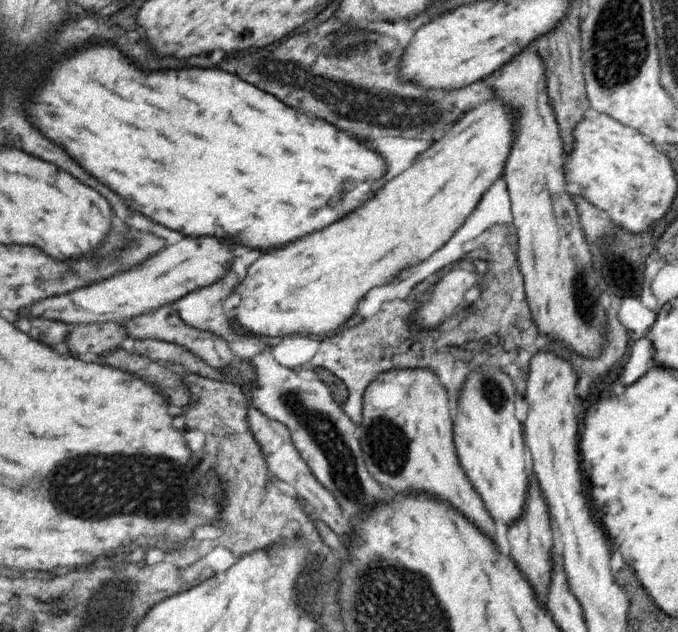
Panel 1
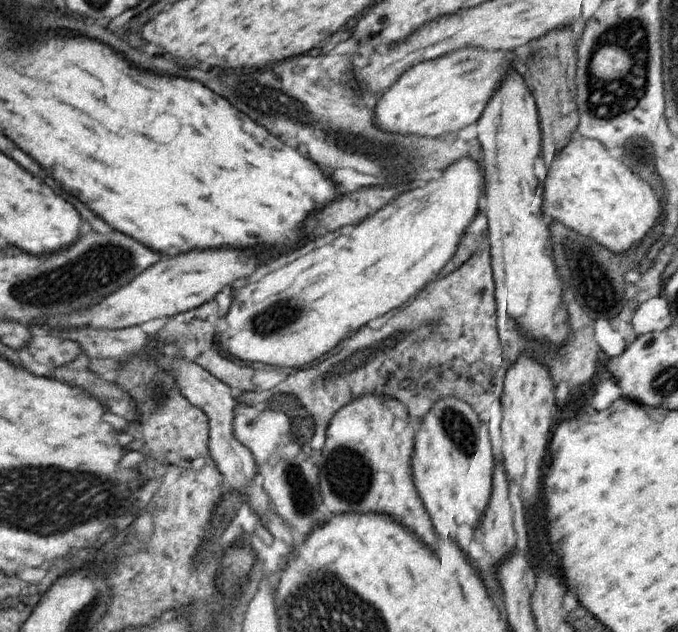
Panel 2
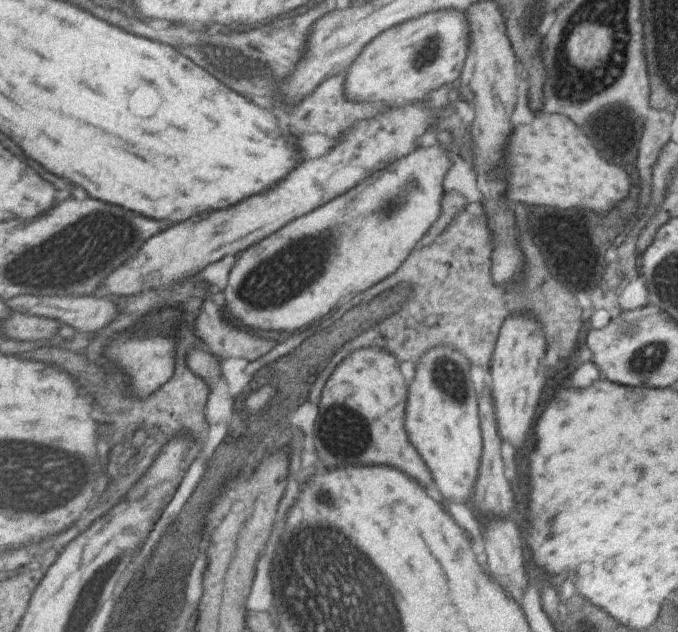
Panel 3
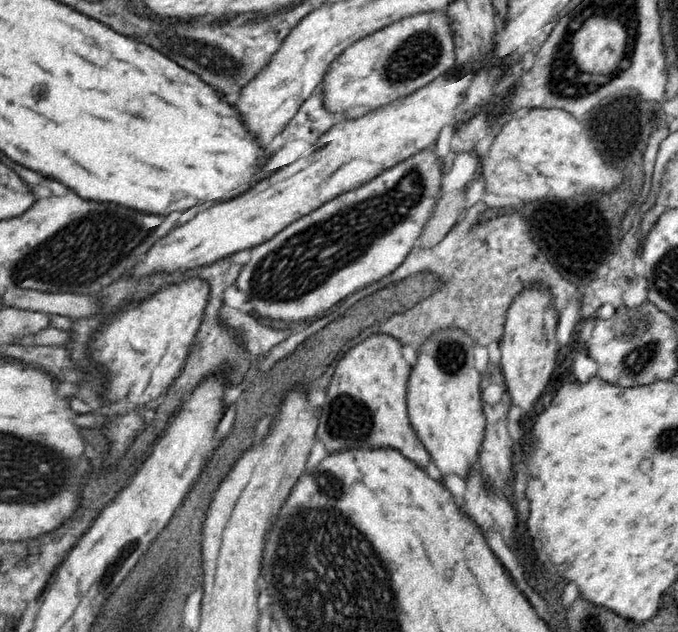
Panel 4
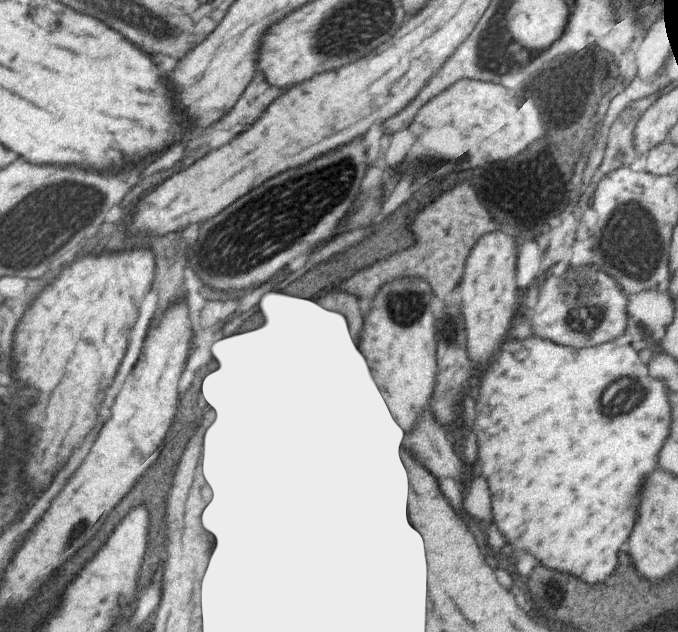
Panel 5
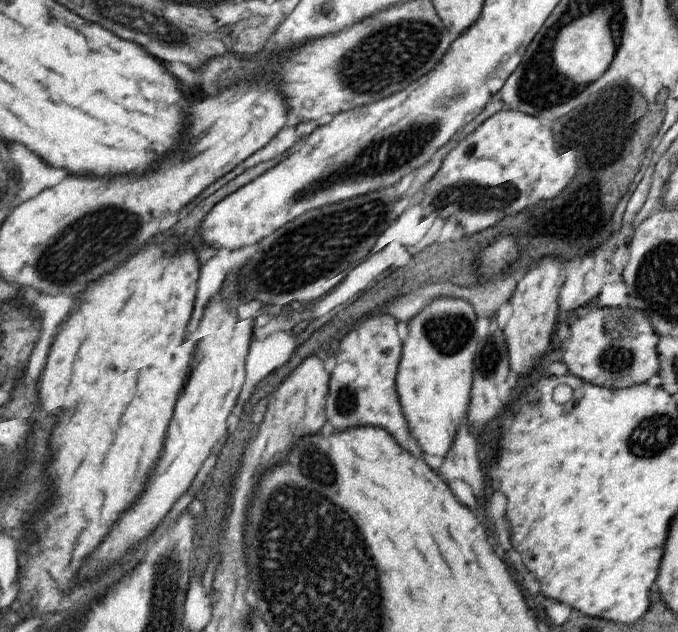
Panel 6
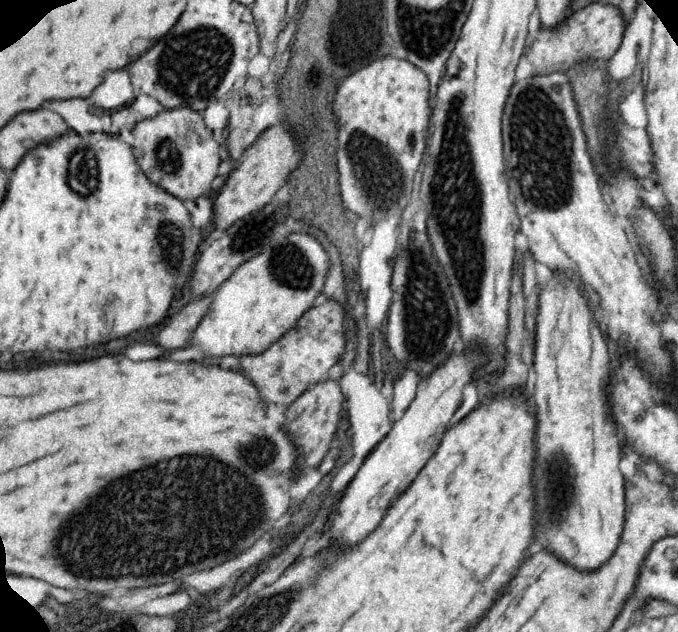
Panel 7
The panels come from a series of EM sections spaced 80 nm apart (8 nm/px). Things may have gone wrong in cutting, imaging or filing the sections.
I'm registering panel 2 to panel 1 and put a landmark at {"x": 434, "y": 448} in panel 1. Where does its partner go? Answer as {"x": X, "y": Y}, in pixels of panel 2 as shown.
{"x": 397, "y": 488}

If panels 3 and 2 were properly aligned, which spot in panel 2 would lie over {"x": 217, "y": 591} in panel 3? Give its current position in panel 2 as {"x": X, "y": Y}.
{"x": 211, "y": 620}

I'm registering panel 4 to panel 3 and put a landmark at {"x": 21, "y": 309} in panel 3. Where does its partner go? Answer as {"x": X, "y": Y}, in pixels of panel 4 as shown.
{"x": 29, "y": 305}

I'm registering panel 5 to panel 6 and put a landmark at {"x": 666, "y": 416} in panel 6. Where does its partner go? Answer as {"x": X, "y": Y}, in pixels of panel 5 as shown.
{"x": 624, "y": 375}

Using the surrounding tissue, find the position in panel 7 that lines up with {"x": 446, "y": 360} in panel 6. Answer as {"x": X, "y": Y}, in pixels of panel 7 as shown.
{"x": 256, "y": 286}

